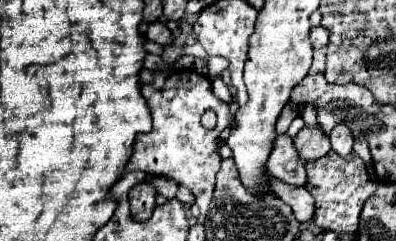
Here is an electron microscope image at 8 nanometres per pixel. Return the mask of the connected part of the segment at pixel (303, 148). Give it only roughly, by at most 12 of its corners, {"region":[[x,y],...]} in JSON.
{"region":[[318,123],[304,125],[294,145],[304,161],[330,151],[330,139]]}

